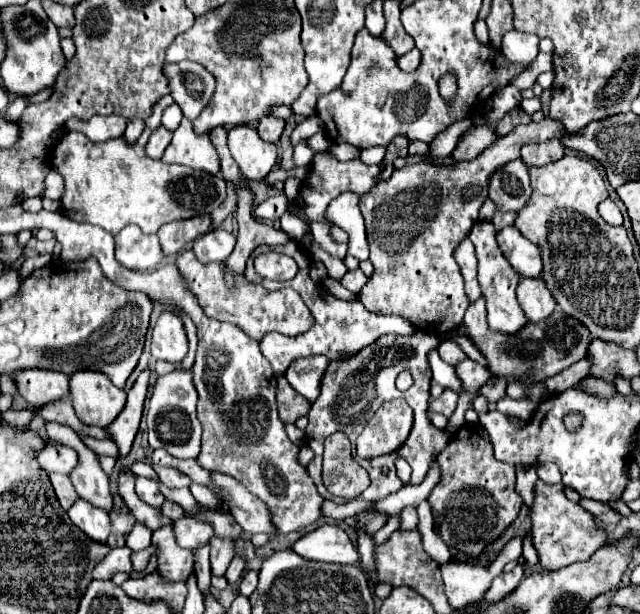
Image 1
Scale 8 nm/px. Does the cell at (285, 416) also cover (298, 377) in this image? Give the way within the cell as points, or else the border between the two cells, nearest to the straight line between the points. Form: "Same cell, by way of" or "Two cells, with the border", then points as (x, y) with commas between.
Two cells, with the border (285, 377), (285, 379), (289, 382), (289, 385), (292, 386), (292, 388), (296, 390), (298, 394), (301, 394), (301, 397), (307, 398), (312, 403)

